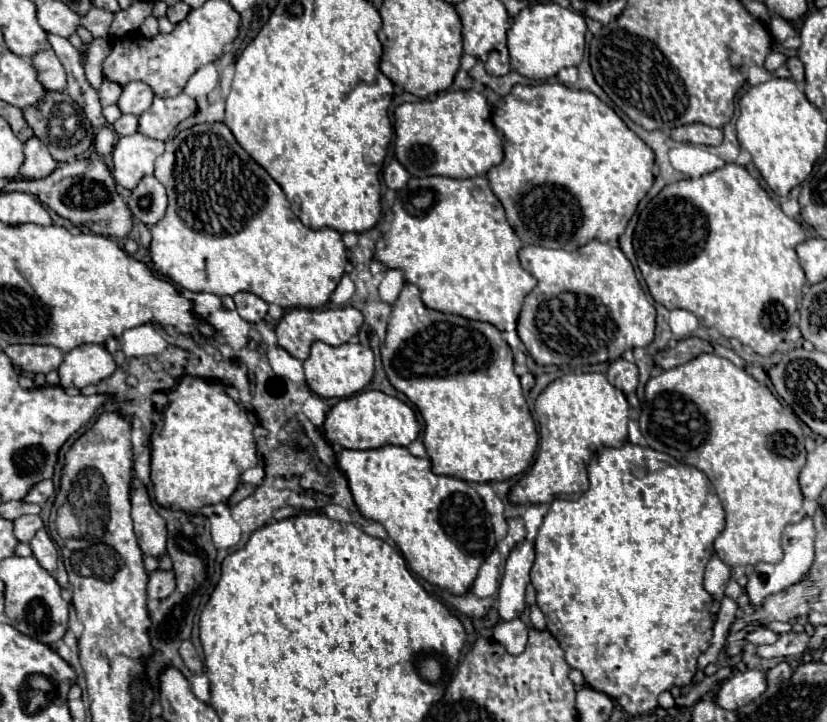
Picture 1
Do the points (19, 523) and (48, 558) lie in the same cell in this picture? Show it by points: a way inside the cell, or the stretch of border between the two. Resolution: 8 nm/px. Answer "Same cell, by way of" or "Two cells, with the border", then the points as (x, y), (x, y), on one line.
Two cells, with the border (29, 543), (33, 539), (33, 536), (35, 536), (35, 534), (38, 532), (38, 529), (44, 527)

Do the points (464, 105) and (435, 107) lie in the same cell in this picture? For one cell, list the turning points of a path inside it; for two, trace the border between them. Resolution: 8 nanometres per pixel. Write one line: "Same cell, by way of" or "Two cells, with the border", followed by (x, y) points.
Same cell, by way of (456, 97)

